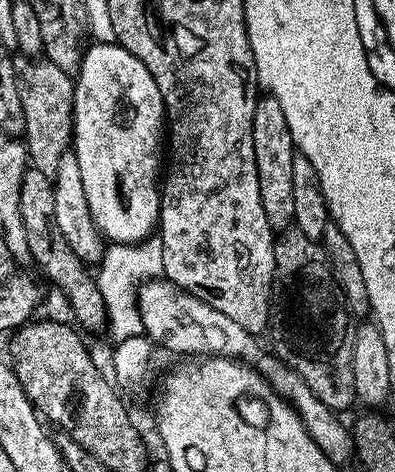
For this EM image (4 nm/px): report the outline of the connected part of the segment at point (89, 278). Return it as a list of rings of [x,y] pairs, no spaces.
[[[33,167],[28,168],[21,183],[21,223],[25,223],[25,239],[29,239],[31,261],[39,264],[39,269],[63,292],[65,300],[71,304],[78,324],[84,330],[99,329],[108,324],[107,305],[99,290],[99,282],[85,262],[65,243],[61,231],[55,227],[55,187],[52,178]]]

